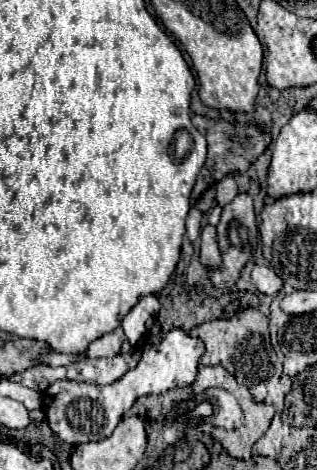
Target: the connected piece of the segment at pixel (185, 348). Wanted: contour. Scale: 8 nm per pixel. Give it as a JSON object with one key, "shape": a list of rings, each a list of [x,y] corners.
{"shape":[[[171,329],[159,345],[145,345],[139,363],[129,369],[121,379],[111,385],[93,385],[81,381],[57,381],[49,385],[43,395],[43,409],[53,433],[69,445],[99,441],[113,433],[123,413],[133,405],[141,395],[163,393],[173,387],[187,387],[197,377],[199,359],[205,351],[205,345],[199,337],[191,337],[181,329]]]}

